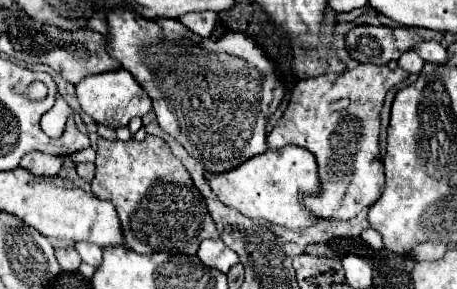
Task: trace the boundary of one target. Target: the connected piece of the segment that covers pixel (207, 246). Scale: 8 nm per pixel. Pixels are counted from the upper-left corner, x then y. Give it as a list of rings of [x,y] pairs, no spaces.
[[[207,239],[201,243],[199,251],[197,251],[197,257],[209,265],[209,267],[215,267],[219,269],[221,273],[227,273],[235,263],[239,263],[239,257],[235,251],[227,249],[223,245],[223,241],[219,239]]]

